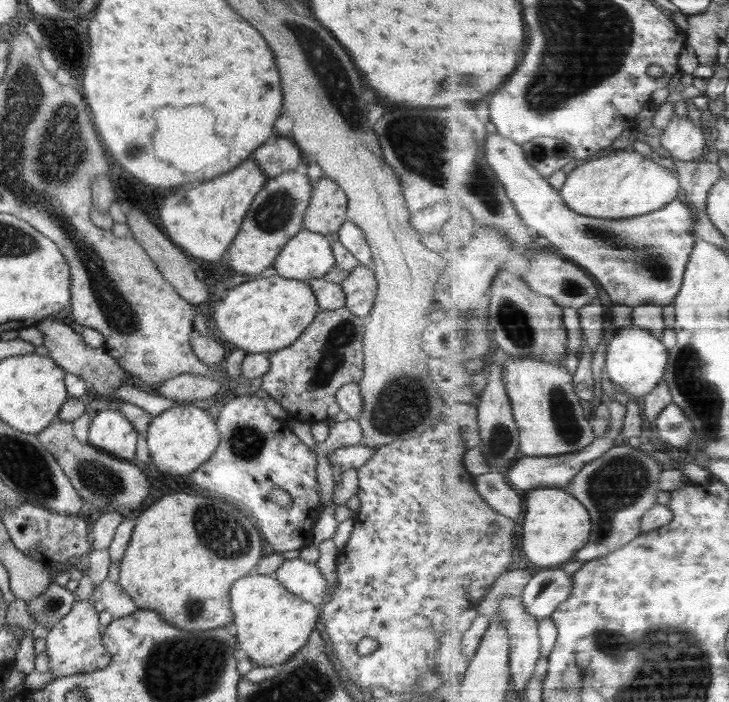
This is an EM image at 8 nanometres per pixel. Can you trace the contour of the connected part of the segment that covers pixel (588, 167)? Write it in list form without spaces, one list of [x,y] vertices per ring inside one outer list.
[[[638,151],[612,153],[606,157],[573,166],[561,189],[561,194],[570,208],[586,216],[596,218],[641,217],[666,208],[680,197],[678,173],[654,162],[650,156]]]

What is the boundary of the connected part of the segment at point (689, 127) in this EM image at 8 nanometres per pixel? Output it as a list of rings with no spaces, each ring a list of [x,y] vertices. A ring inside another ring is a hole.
[[[674,115],[671,125],[660,136],[662,145],[673,158],[686,162],[703,160],[710,139],[695,122],[686,115]]]

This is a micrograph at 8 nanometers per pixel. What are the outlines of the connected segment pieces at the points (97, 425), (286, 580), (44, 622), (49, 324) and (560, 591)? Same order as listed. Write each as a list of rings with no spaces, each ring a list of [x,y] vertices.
[[[110,409],[100,412],[88,431],[88,442],[92,447],[124,461],[135,458],[137,438],[138,431],[121,412]]]
[[[298,557],[286,559],[274,576],[292,594],[299,596],[303,601],[322,606],[322,601],[329,596],[326,579],[315,564]]]
[[[52,580],[42,594],[27,602],[28,612],[38,625],[51,629],[72,610],[75,597],[75,593]]]
[[[53,317],[43,318],[36,326],[43,334],[43,345],[46,346],[49,352],[47,355],[58,366],[61,366],[67,373],[80,377],[81,380],[89,384],[89,389],[94,395],[107,395],[121,386],[135,386],[135,384],[125,382],[125,380],[134,377],[126,372],[119,365],[118,361],[105,351],[105,348],[92,348],[88,346],[82,335],[77,334],[66,323],[57,321]]]
[[[542,570],[529,582],[521,598],[530,614],[544,620],[570,598],[575,583],[574,574],[560,570]]]

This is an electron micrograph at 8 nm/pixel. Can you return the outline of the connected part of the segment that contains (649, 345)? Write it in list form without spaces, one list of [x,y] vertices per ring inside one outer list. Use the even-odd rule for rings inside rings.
[[[630,324],[619,328],[608,349],[606,371],[617,388],[622,389],[630,397],[648,397],[658,389],[665,380],[669,368],[670,348],[663,339],[652,334],[649,330],[636,328]]]

